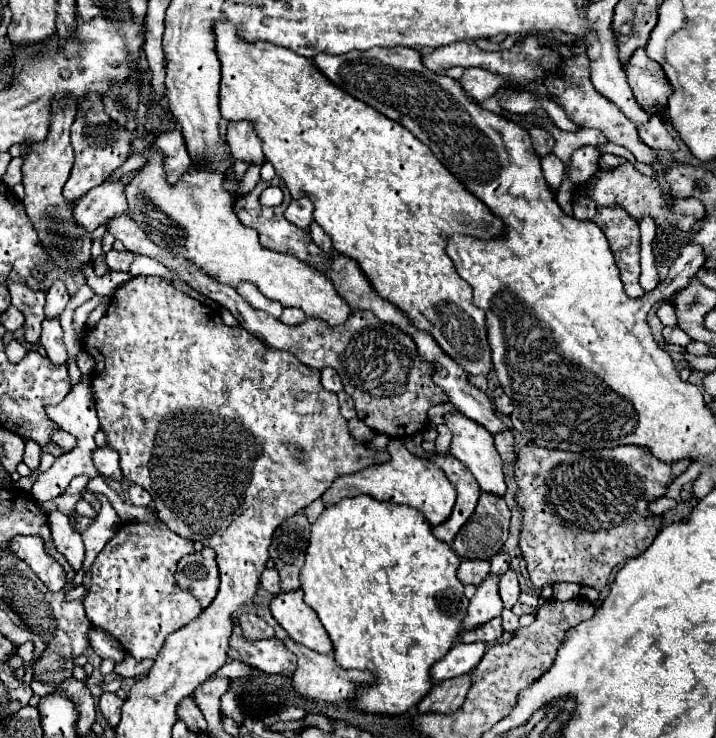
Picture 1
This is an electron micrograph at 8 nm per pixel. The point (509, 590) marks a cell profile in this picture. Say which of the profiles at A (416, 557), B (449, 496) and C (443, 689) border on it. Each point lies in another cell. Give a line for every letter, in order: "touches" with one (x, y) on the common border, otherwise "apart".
A: apart
B: apart
C: apart

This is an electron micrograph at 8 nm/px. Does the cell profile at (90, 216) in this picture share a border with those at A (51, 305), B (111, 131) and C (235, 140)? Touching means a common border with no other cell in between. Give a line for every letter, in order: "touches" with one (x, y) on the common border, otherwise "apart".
A: apart
B: touches (93, 187)
C: apart

